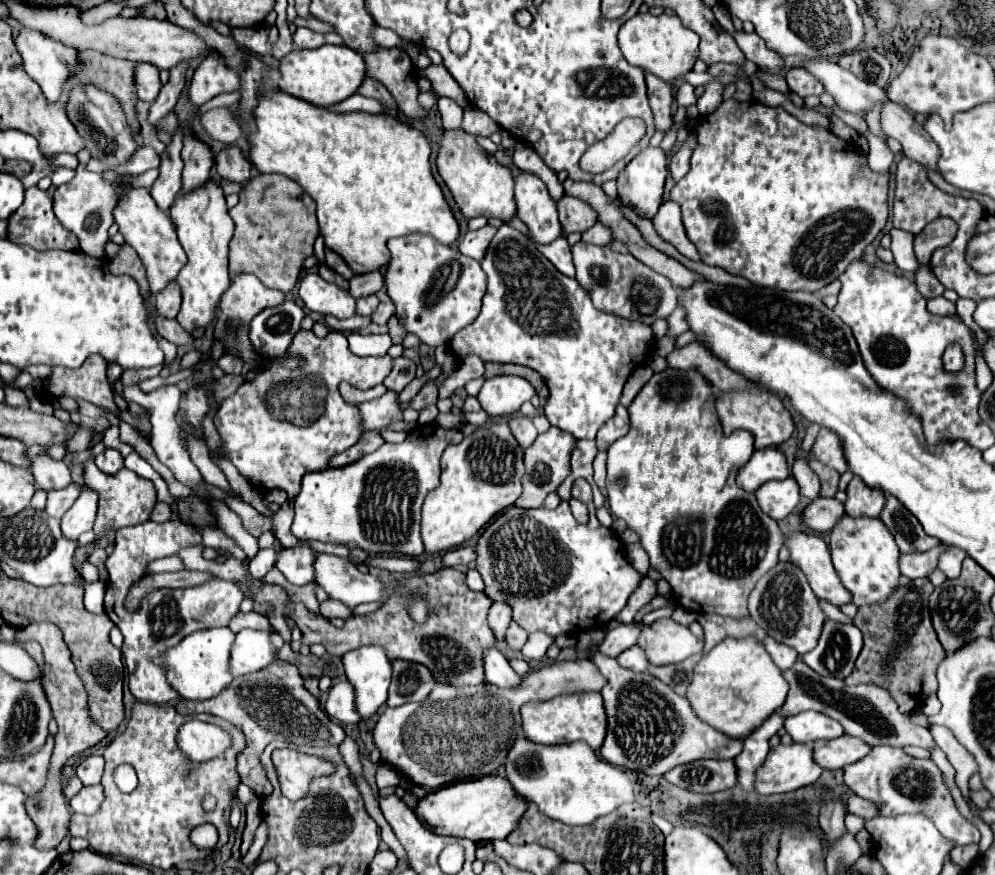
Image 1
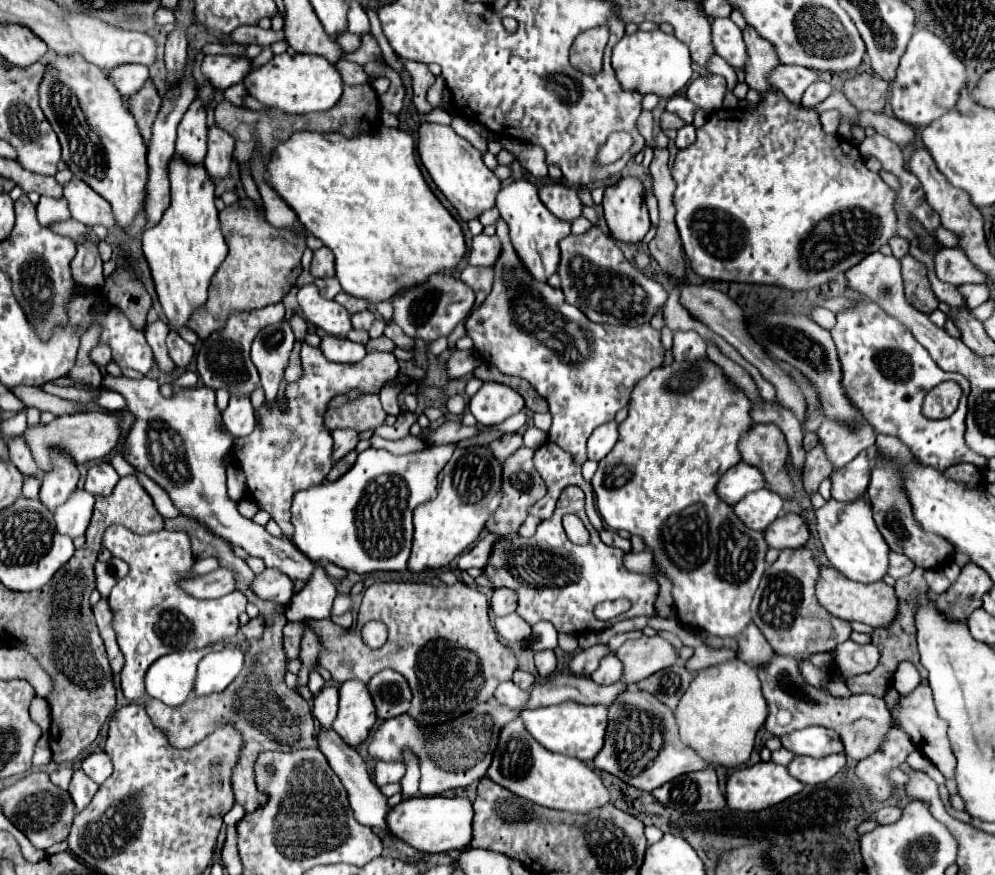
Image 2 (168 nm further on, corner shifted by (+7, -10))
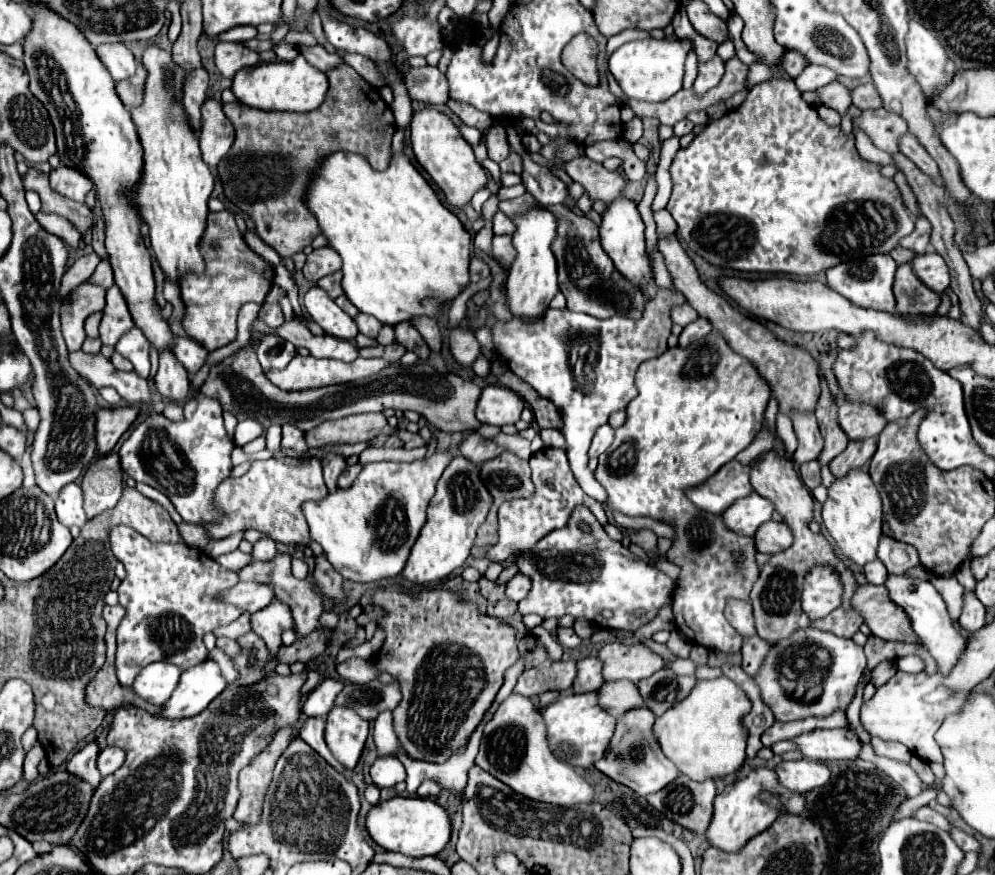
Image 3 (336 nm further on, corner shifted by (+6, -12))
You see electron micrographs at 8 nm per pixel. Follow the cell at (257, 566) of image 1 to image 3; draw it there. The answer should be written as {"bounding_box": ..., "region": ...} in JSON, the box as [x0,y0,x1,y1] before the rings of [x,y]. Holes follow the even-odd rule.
{"bounding_box":[252,536,278,560],"region":[[[268,536],[260,538],[256,544],[254,544],[254,550],[252,550],[252,556],[254,560],[272,560],[276,556],[278,548],[276,548],[276,542]]]}

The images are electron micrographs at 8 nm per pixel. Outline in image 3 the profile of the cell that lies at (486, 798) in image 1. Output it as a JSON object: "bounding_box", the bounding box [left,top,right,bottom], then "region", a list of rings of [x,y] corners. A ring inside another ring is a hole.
{"bounding_box":[366,798,450,858],"region":[[[390,798],[370,808],[366,814],[366,830],[370,838],[388,852],[400,852],[412,858],[436,856],[450,840],[450,818],[442,806],[426,798]]]}

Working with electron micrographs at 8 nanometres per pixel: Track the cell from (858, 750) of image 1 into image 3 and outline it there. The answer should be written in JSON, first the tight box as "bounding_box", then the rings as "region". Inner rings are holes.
{"bounding_box":[774,760,830,794],"region":[[[796,760],[796,762],[780,762],[774,772],[778,774],[778,782],[794,790],[798,794],[810,792],[818,786],[824,786],[830,780],[830,768],[816,760]]]}

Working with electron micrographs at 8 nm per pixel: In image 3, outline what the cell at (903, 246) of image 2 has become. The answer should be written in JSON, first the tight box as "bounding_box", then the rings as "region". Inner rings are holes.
{"bounding_box":[900,218,930,254],"region":[[[918,218],[914,232],[910,236],[906,236],[900,242],[900,246],[910,248],[916,254],[922,254],[924,252],[924,244],[928,244],[928,240],[930,240],[930,222],[926,218]]]}

